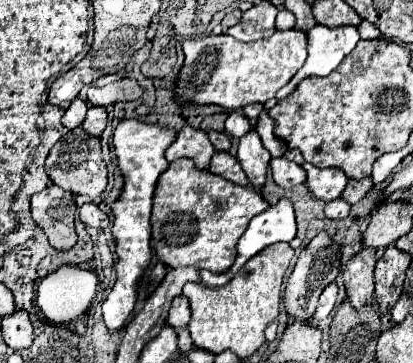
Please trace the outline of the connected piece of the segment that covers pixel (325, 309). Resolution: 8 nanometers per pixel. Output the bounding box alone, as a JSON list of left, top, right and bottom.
[311,283,337,323]

